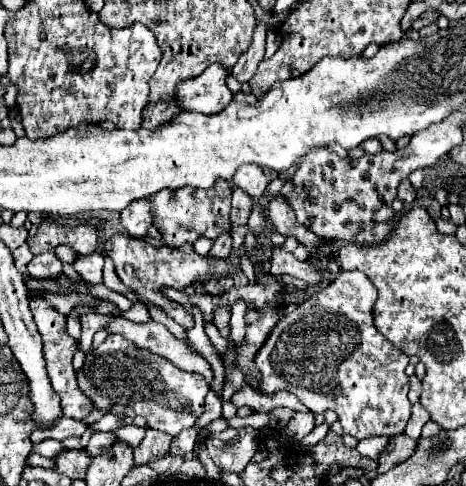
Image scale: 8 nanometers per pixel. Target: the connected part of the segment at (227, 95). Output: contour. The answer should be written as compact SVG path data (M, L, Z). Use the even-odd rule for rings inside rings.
M218 64L208 66L198 78L186 80L176 86L176 100L184 110L200 114L218 114L232 102L232 92L226 86L230 70Z

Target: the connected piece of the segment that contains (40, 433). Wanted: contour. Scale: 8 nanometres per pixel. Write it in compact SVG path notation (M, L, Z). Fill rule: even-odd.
M63 416L53 428L34 430L30 435L30 440L33 444L49 438L63 442L70 437L81 437L86 429L87 426L83 422Z

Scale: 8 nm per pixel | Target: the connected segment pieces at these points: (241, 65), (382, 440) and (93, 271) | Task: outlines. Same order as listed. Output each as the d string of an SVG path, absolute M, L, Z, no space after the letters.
M258 22L256 30L254 30L254 40L250 44L250 48L238 58L236 66L232 66L232 76L238 82L250 82L250 78L254 76L258 64L264 58L264 40L266 40L266 24Z
M390 436L372 437L359 441L356 449L363 456L377 461L380 452L387 446Z
M92 252L92 254L78 254L74 258L74 270L88 282L92 284L100 284L102 282L102 266L104 266L104 258L100 252Z

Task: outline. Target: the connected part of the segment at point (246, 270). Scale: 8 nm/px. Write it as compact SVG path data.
M248 256L241 257L238 268L246 275L251 284L258 283L254 263Z

